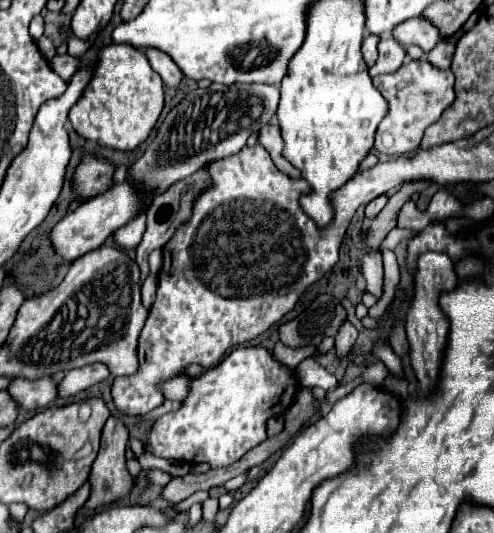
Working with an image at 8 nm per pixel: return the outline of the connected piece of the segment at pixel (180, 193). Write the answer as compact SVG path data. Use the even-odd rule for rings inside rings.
M202 167L200 171L196 171L196 175L190 175L188 179L182 179L178 183L174 183L172 187L168 187L164 193L160 193L150 209L148 209L148 215L146 215L146 231L142 235L142 241L140 245L136 247L136 263L140 265L140 271L142 271L142 279L146 279L148 275L148 255L150 251L154 249L162 249L164 243L168 243L168 239L172 239L172 235L176 233L176 229L180 229L188 219L190 219L190 213L192 213L192 203L196 201L196 195L200 195L202 191L206 191L206 187L210 185L210 175L208 175L208 169Z

